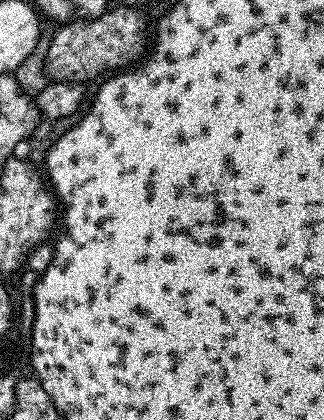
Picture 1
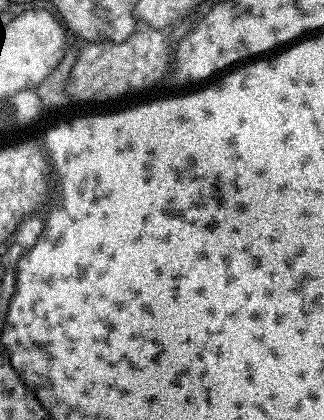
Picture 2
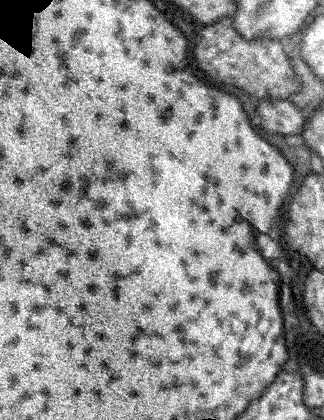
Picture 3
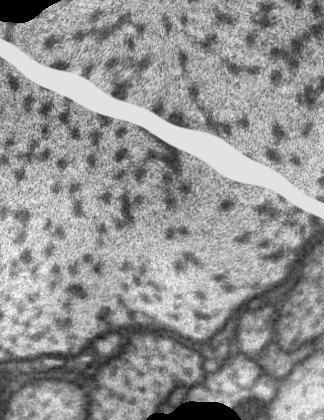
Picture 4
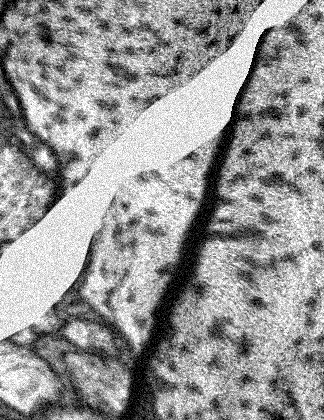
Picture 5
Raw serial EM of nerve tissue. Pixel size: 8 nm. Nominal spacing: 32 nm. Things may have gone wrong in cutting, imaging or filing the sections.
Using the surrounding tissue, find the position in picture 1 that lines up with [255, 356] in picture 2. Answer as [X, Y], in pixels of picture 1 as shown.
[270, 356]

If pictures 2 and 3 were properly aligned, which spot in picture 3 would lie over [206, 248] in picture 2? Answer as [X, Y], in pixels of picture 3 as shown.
[91, 247]

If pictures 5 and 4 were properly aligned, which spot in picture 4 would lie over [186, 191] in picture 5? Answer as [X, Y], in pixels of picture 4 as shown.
[96, 232]

